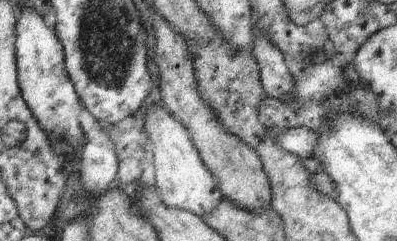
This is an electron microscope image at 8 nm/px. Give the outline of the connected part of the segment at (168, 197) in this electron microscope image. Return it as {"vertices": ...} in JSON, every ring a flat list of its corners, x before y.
{"vertices":[[150,101,150,107,144,111,144,129,148,139,152,142,152,163,153,163,153,185,159,191,162,202,168,207,175,207,186,210,201,218,204,214,211,212,215,205,222,199,218,189,216,178,204,167,196,148,190,141,187,128,171,116,158,101]]}

